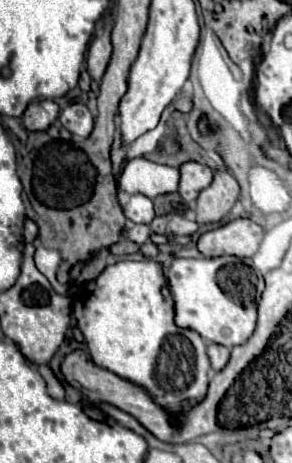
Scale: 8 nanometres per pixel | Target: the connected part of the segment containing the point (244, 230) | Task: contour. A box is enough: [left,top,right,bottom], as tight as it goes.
[197,218,263,258]

